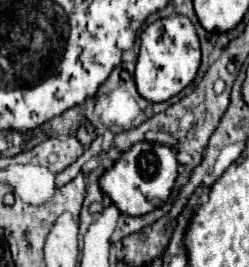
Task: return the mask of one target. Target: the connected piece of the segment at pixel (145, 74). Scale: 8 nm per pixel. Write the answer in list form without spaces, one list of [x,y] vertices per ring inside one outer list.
[[[170,16],[152,22],[142,32],[142,46],[134,72],[140,96],[146,98],[148,102],[164,102],[176,96],[196,78],[200,60],[202,60],[200,40],[194,24],[186,16]]]

